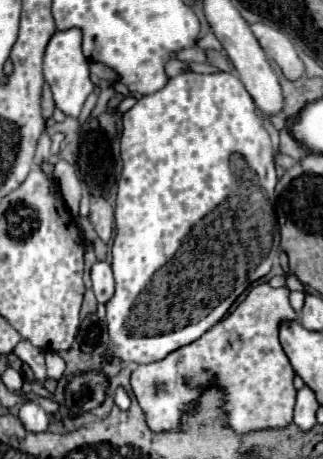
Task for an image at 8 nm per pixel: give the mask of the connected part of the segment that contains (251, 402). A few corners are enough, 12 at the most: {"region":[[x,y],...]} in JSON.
{"region":[[286,286],[130,382],[152,430],[180,426],[210,384],[238,434],[290,424]]}

